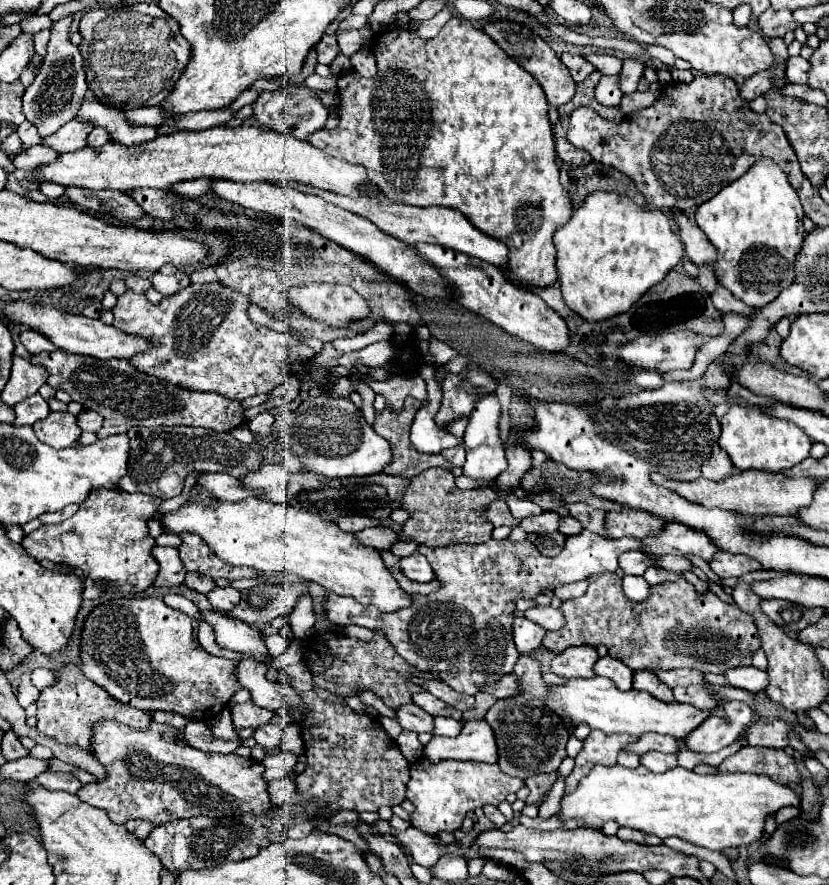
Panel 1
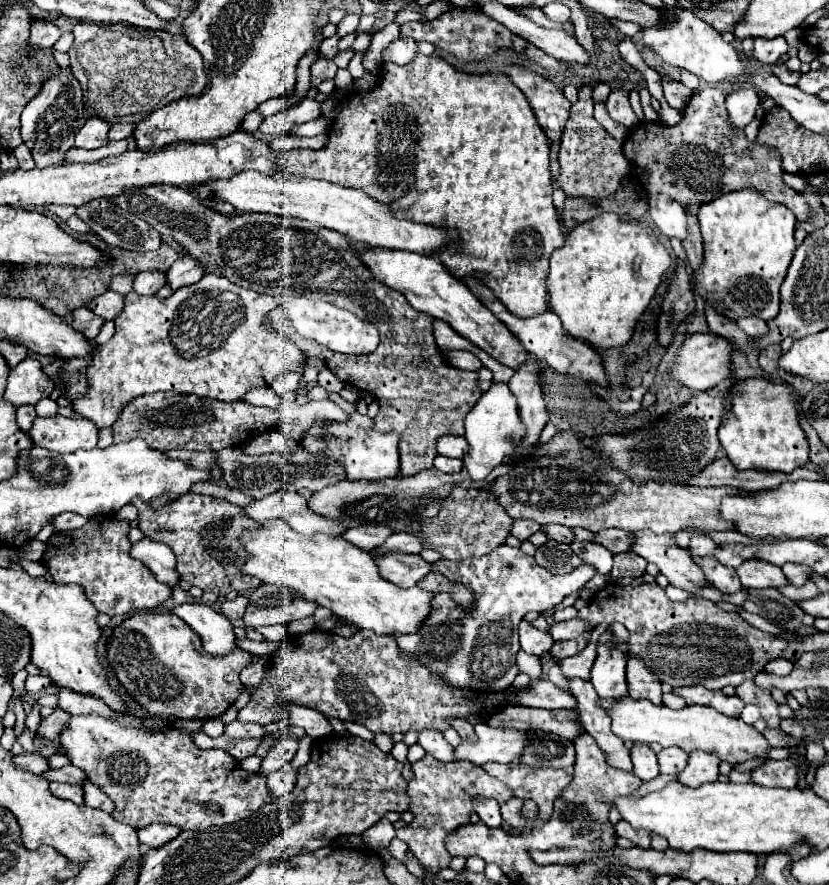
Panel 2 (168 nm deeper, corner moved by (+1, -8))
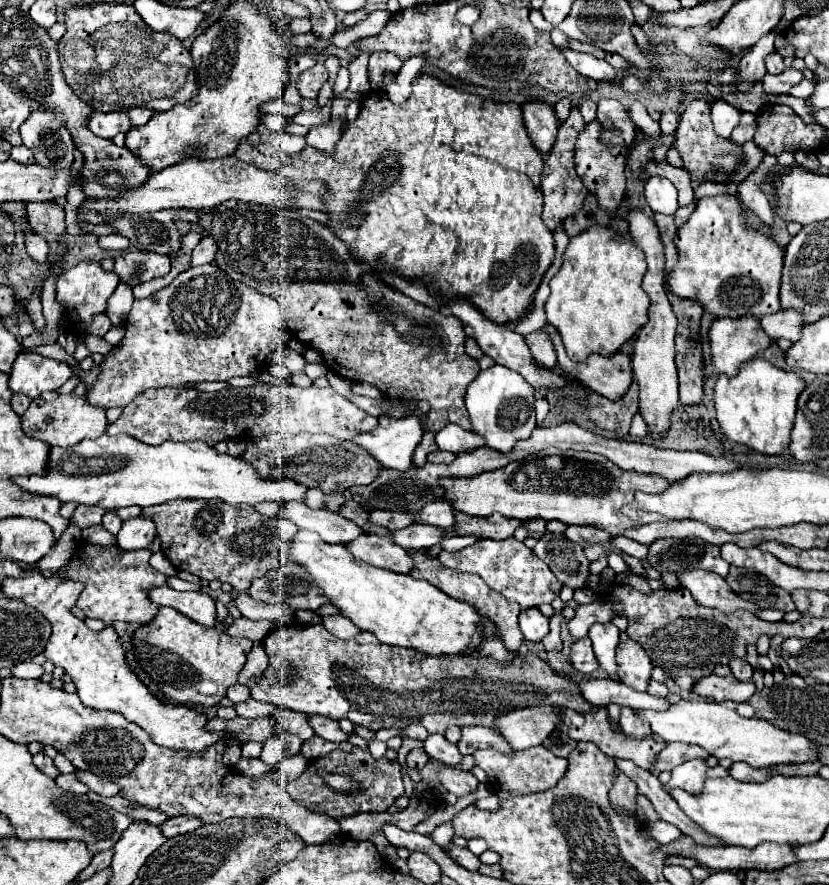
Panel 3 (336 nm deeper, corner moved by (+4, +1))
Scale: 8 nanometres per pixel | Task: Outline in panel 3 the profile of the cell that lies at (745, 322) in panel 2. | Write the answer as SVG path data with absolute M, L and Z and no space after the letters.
M779 311L767 317L761 317L761 329L771 337L771 339L779 339L785 337L789 341L797 341L801 337L801 327L803 327L803 319L799 315L799 311Z

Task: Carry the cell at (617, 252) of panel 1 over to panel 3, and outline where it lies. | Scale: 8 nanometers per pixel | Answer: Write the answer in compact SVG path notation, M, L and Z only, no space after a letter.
M591 225L591 229L585 229L585 233L579 233L569 239L569 245L563 253L563 263L549 281L551 295L547 299L545 311L547 321L555 325L555 329L561 333L565 351L573 361L585 361L589 353L611 355L619 351L621 345L633 339L635 333L647 323L649 297L641 289L645 269L647 263L643 257L643 249L639 249L629 235L609 237L609 225Z

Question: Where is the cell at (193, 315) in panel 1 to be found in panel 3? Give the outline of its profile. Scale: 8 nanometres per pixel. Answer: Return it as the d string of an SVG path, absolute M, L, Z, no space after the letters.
M215 265L191 267L179 273L171 285L161 291L133 301L125 321L125 337L103 357L103 363L99 363L99 375L85 393L85 399L89 405L99 405L101 409L125 407L151 387L187 387L189 383L229 381L237 375L251 375L265 367L283 341L289 341L289 333L283 311L273 297L231 281L231 277Z

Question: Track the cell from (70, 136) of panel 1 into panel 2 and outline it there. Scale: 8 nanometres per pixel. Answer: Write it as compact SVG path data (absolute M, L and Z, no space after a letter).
M90 118L82 130L76 134L76 148L86 148L86 150L94 150L94 148L102 148L108 144L108 130L110 124L100 120L100 118Z

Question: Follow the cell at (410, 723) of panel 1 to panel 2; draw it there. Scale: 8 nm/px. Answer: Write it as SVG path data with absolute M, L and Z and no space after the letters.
M422 730L418 744L426 750L426 754L434 756L440 762L454 762L454 748L444 740L444 736L440 732L432 732L432 730Z

